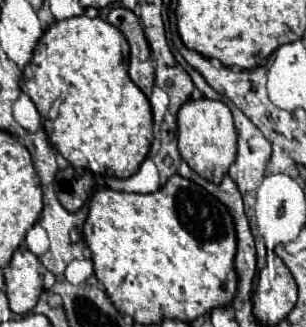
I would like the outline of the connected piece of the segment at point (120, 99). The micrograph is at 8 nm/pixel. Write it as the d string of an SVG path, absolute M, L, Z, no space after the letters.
M69 17L55 21L51 29L39 39L31 61L23 69L23 91L35 103L43 129L49 135L51 145L75 167L89 169L95 175L107 175L117 179L131 177L149 153L153 141L151 105L143 91L129 79L129 45L119 29L101 17Z

